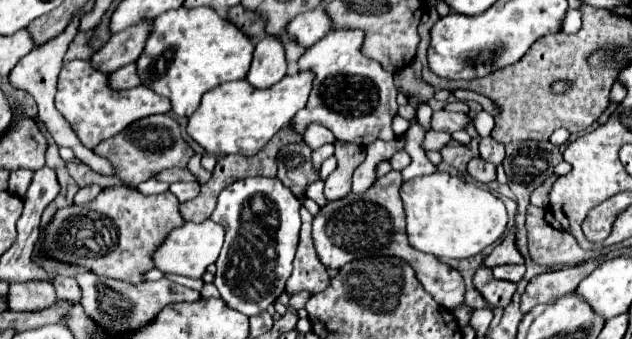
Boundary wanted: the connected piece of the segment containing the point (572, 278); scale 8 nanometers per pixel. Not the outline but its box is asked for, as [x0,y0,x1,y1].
[522,261,600,313]

